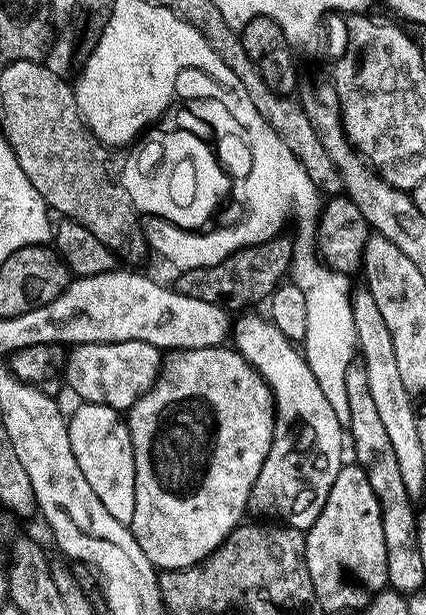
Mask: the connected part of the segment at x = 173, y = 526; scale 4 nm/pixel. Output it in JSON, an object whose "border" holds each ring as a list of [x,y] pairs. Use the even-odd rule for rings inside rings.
{"border":[[[231,346],[207,347],[206,349],[186,349],[173,351],[163,360],[160,369],[160,378],[149,391],[138,397],[135,404],[126,412],[126,422],[130,441],[134,449],[134,517],[130,524],[132,536],[138,541],[142,553],[146,553],[153,567],[166,571],[177,571],[195,563],[204,562],[205,557],[214,553],[218,545],[226,541],[231,531],[237,530],[241,525],[240,518],[250,507],[252,486],[258,481],[258,473],[270,453],[270,445],[276,428],[276,402],[272,400],[272,391],[264,384],[264,379],[245,361]]]}

